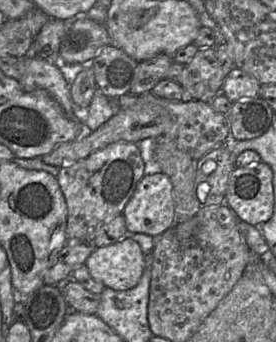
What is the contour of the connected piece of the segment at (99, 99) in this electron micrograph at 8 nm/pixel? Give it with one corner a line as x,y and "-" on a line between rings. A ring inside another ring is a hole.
98,88
88,109
74,104
74,110
85,131
95,131
111,119
119,109
115,102

